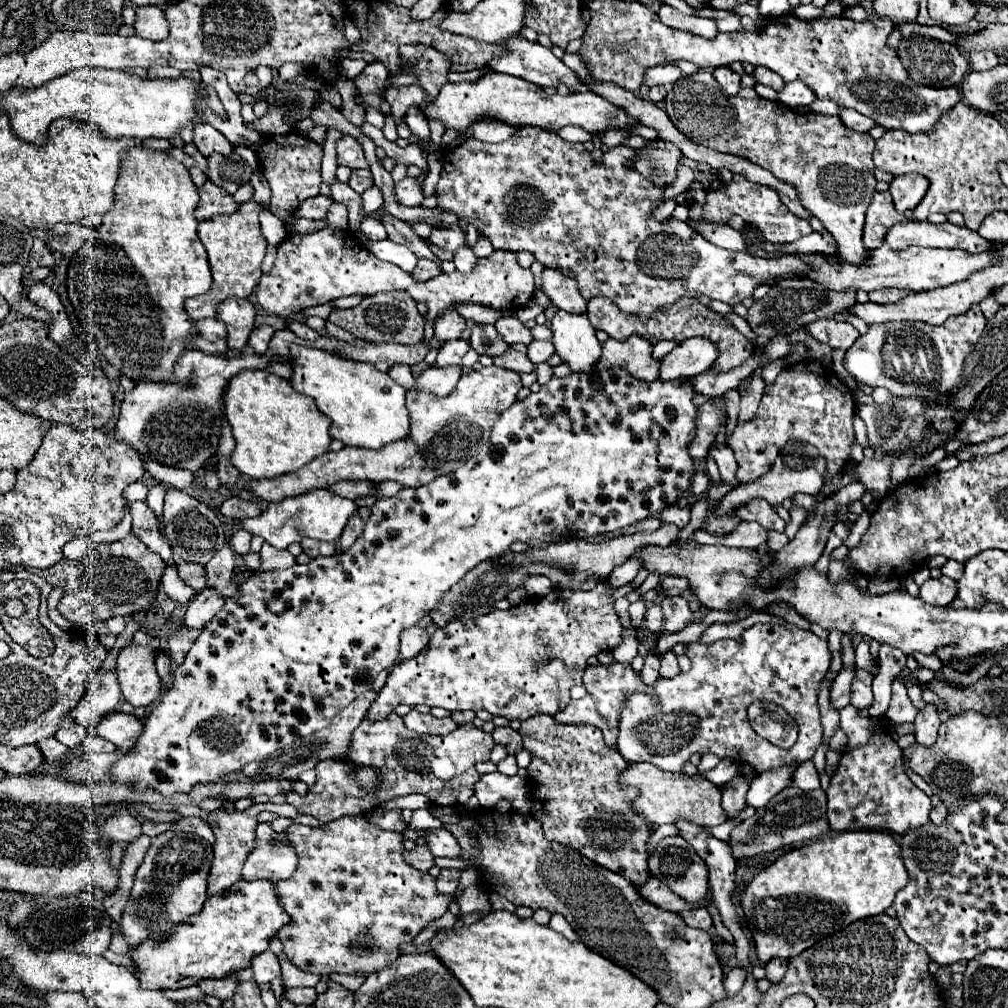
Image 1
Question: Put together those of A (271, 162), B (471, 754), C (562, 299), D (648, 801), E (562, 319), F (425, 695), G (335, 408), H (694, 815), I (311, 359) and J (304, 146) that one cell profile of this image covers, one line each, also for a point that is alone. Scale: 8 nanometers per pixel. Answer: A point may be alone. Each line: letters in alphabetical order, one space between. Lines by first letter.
A J
B
C
D H
E
F
G I

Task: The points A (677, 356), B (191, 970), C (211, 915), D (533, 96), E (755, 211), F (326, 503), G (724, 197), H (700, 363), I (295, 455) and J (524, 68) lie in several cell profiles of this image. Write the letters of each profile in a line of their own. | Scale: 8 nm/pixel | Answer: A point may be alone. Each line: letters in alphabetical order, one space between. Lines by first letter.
A H
B C
D
E G
F
I
J

